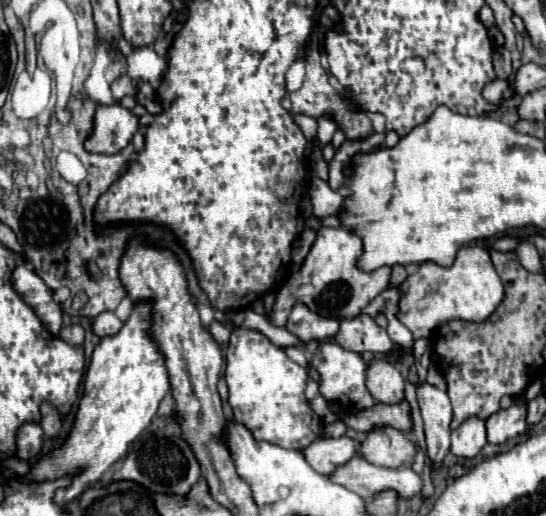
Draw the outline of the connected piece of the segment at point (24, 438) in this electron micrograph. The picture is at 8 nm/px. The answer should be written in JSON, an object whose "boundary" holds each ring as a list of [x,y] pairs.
{"boundary":[[[24,423],[18,429],[18,457],[24,461],[32,461],[40,455],[40,447],[42,447],[42,427],[38,423]]]}

